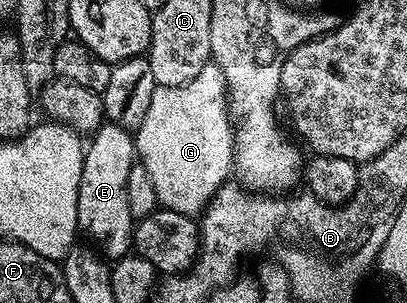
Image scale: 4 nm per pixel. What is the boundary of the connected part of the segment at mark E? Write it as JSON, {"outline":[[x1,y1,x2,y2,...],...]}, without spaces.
{"outline":[[105,122,92,133,90,140,93,141,90,144,88,141,85,148,83,174,79,178,77,226,84,235,86,232,94,240,92,243,106,257,128,256,133,246,135,221,131,206,127,206,127,174,131,174,131,166,135,162,135,136,132,131]]}

